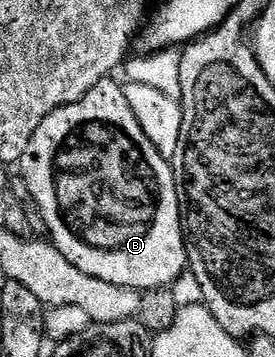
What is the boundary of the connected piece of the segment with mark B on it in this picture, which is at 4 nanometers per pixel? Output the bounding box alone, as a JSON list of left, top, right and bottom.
[19,80,187,292]

